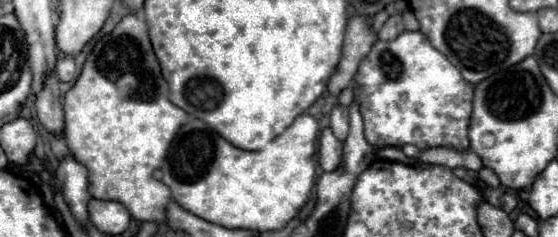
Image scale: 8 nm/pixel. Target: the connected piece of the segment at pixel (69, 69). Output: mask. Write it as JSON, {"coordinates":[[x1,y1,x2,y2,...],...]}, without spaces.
{"coordinates":[[61,56,61,58,57,60,55,70,57,70,57,76,59,76,61,82,71,82,71,80,75,80,75,76,77,76,77,74,75,74,75,62,73,62,71,56]]}

